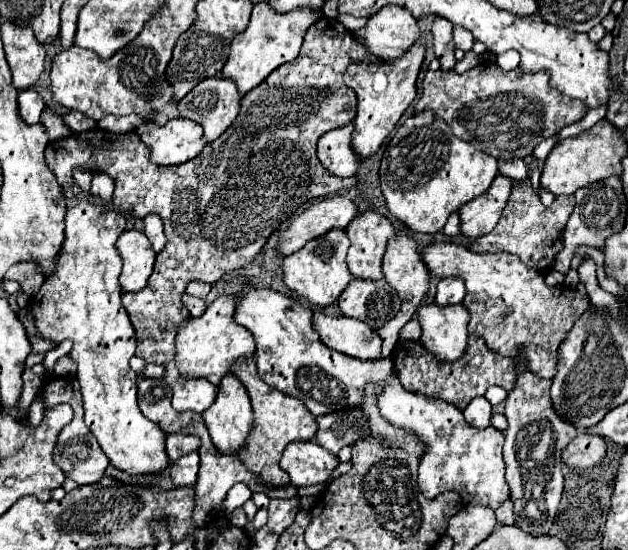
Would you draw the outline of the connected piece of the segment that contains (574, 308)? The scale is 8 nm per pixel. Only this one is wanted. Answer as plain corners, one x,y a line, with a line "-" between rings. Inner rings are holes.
436,242
428,246
422,256
434,276
462,276
466,282
466,298
462,304
470,310
470,336
484,338
492,352
508,358
512,358
516,350
522,350
528,368
536,376
546,380
554,378
562,338
566,338
566,332
570,332
578,316
592,306
588,296
582,296
570,286
546,286
540,272
528,268
512,254
474,254
460,244

